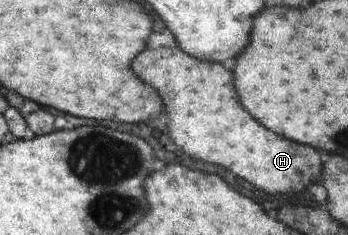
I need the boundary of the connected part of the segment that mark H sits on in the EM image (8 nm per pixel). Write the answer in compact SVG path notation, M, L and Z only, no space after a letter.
M179 46L149 48L135 59L135 73L139 73L139 77L143 77L144 82L153 85L159 93L163 93L165 113L171 119L169 135L173 141L177 141L177 147L181 147L193 159L221 165L229 169L233 175L249 181L253 187L263 189L271 195L273 193L279 193L279 195L301 193L315 181L315 177L317 181L321 181L323 161L321 161L319 151L315 151L313 147L289 141L285 137L279 137L273 131L265 129L259 121L255 121L241 107L237 91L233 87L233 75L221 63L207 63L205 60L199 60L185 53Z

